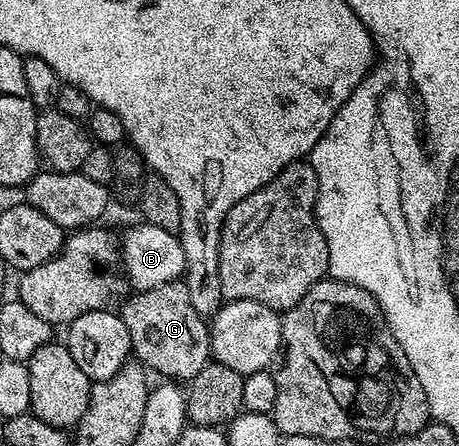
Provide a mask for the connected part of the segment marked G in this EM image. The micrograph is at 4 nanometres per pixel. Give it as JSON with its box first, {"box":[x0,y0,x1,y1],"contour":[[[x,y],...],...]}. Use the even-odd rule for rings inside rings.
{"box":[120,279,211,383],"contour":[[[179,279],[172,283],[164,283],[160,287],[152,287],[143,293],[135,292],[134,297],[127,296],[121,302],[120,315],[124,319],[124,327],[128,327],[130,348],[133,356],[146,366],[151,374],[159,373],[159,378],[169,379],[174,383],[188,383],[211,360],[210,331],[207,322],[192,307],[188,300],[188,287],[185,280]]]}

